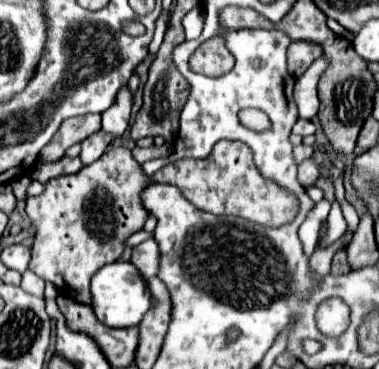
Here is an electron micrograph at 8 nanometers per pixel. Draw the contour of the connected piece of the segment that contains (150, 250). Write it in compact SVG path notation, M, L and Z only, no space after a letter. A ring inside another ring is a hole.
M146 239L144 243L136 245L132 249L130 263L140 271L140 275L144 275L144 279L154 277L156 271L158 271L158 247L156 247L156 241Z

